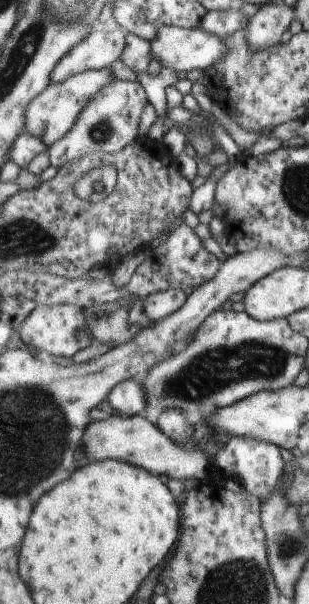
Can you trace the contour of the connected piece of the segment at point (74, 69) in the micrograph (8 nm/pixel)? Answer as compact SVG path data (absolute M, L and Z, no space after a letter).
M124 30L94 31L79 42L53 70L52 83L61 83L77 74L119 65L120 54L126 46Z

